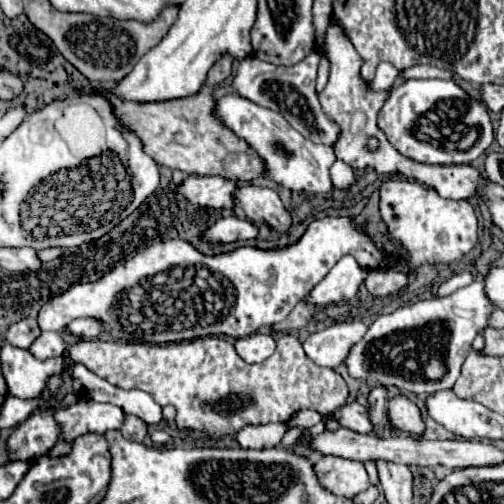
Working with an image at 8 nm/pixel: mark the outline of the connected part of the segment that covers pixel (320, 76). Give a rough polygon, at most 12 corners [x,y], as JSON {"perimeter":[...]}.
{"perimeter":[[321,57],[319,73],[317,73],[317,91],[327,85],[329,61]]}

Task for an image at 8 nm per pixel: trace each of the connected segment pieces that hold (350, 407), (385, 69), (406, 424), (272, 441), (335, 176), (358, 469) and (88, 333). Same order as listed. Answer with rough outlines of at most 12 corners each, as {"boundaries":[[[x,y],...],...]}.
{"boundaries":[[[347,403],[333,415],[357,433],[375,431],[369,409]],[[383,62],[369,82],[373,91],[390,89],[400,73]],[[405,395],[389,399],[387,417],[397,431],[421,435],[419,407]],[[287,423],[249,425],[237,433],[243,449],[277,447]],[[339,161],[331,165],[333,185],[349,189],[355,181],[353,169]],[[323,455],[313,463],[321,487],[351,499],[367,491],[361,461]],[[75,319],[67,333],[89,341],[99,335],[101,321]]]}

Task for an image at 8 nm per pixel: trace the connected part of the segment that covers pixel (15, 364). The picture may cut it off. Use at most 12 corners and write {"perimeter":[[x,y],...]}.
{"perimeter":[[1,349],[7,395],[37,397],[63,357],[37,361],[27,349]]}

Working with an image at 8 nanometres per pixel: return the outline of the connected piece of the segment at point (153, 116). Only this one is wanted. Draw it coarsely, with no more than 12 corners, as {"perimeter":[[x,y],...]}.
{"perimeter":[[231,55],[197,95],[155,103],[103,89],[159,165],[251,181],[265,163],[209,109]]}

